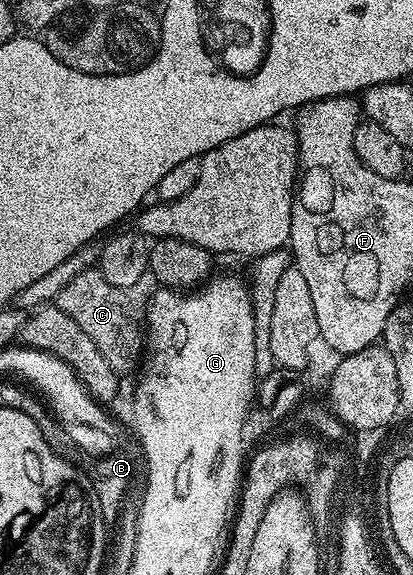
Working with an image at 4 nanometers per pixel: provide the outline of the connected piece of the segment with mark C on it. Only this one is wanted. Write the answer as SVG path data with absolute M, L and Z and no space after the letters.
M88 268L73 276L73 280L69 280L65 288L61 288L53 303L61 308L61 312L65 312L65 316L77 320L81 332L85 332L85 336L89 336L89 340L97 344L97 352L101 352L101 356L109 360L109 368L113 368L120 376L126 376L135 365L140 365L141 355L145 350L140 319L138 322L131 315L131 310L123 298L126 298L124 291L109 284L109 280L105 280L105 276L101 276L97 268Z

